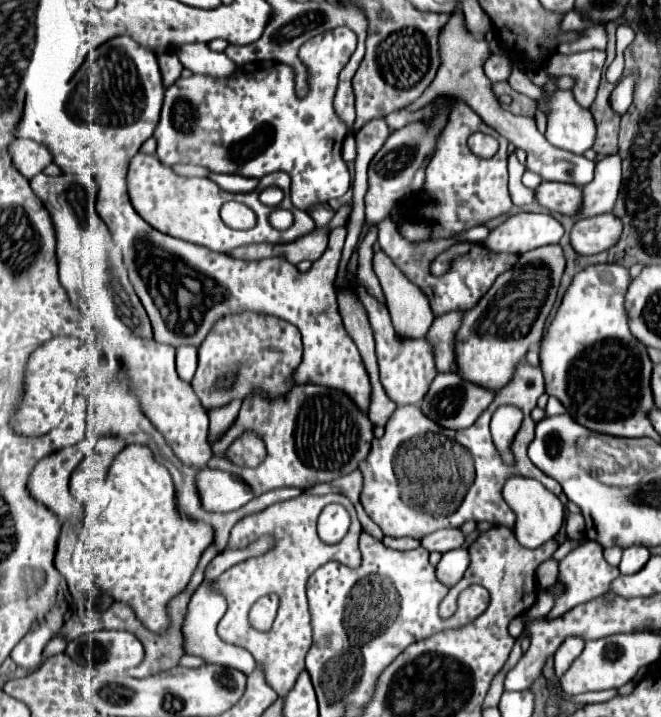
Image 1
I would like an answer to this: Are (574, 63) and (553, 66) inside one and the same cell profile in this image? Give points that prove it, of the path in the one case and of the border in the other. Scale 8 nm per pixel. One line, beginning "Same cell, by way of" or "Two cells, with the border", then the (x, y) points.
Same cell, by way of (563, 61)

